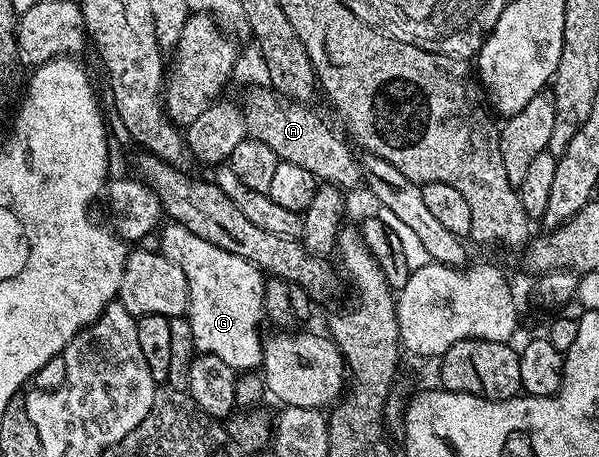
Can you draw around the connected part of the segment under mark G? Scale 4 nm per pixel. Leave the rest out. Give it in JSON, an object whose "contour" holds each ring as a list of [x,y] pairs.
{"contour":[[[170,222],[168,226],[165,232],[160,232],[159,250],[183,269],[189,295],[197,295],[197,299],[189,299],[187,312],[196,350],[219,357],[236,371],[260,368],[263,350],[260,327],[265,319],[267,280],[261,268],[227,253],[227,249],[219,249],[219,245],[211,245],[211,241],[203,241],[183,225]]]}

